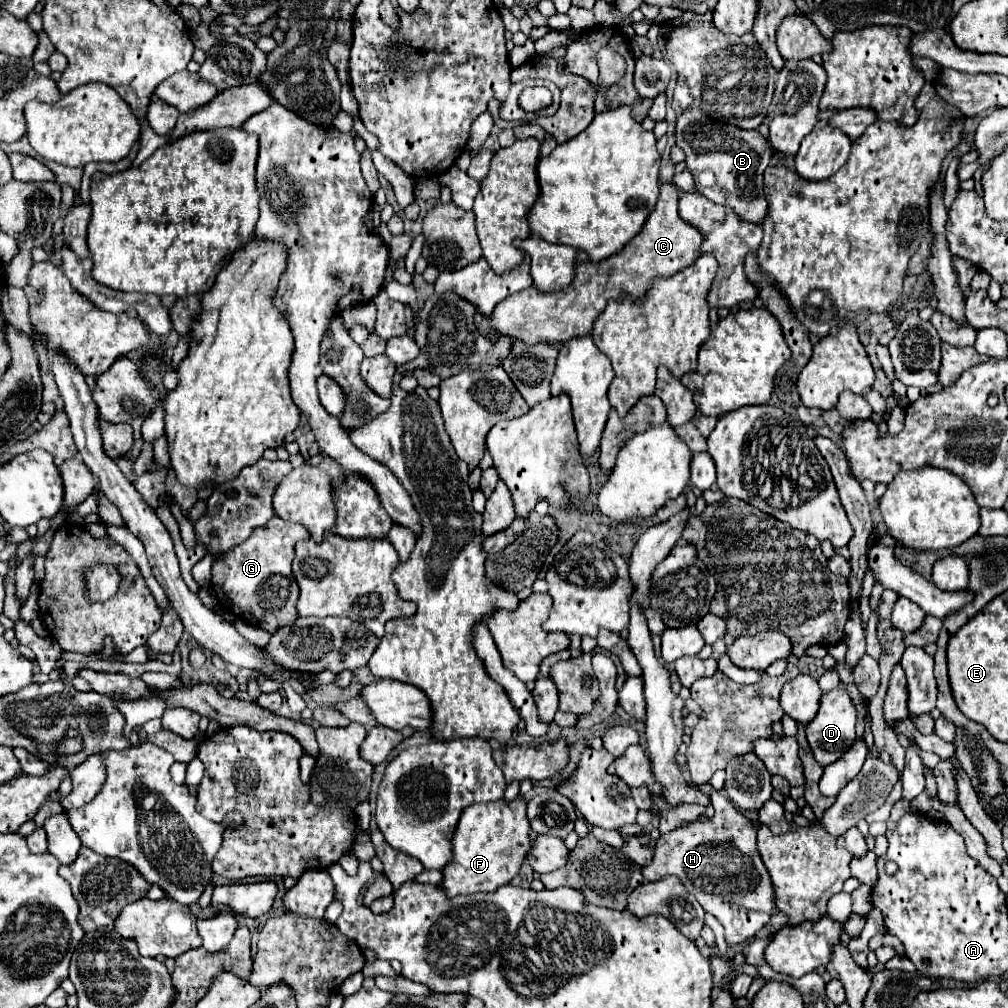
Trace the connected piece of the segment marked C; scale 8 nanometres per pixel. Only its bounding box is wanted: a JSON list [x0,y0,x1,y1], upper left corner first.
[473,183,701,345]

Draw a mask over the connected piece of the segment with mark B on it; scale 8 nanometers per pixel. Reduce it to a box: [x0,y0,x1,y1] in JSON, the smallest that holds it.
[677,109,773,223]

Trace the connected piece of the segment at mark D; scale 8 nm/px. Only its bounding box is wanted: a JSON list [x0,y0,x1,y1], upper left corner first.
[805,687,857,767]

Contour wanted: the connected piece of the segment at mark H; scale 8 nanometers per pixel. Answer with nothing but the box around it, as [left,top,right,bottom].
[641,791,775,945]

